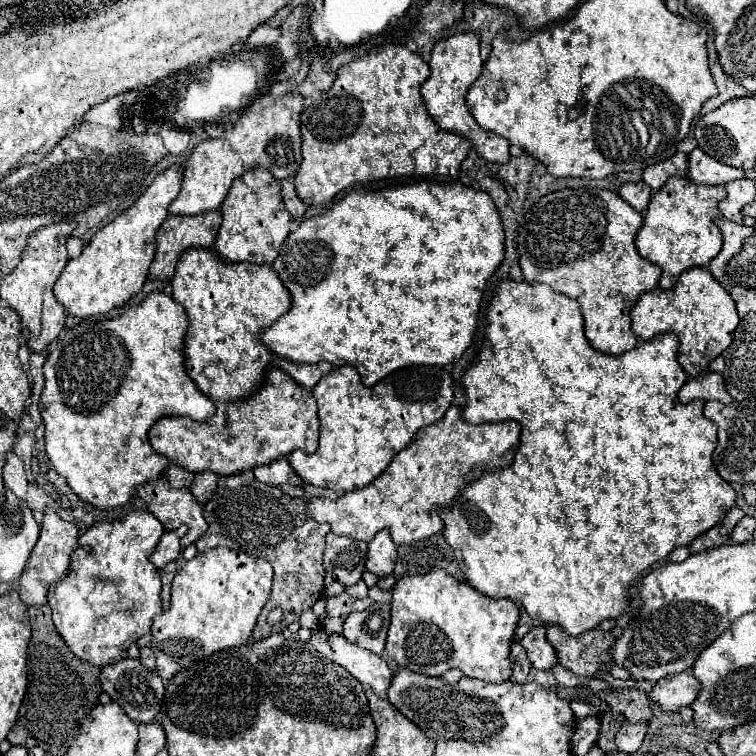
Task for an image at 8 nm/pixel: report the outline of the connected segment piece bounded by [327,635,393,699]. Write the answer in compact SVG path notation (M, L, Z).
M331 635L327 643L333 649L335 663L345 667L361 685L369 685L377 697L385 699L385 691L391 685L393 673L379 655L367 649L359 649L343 635Z

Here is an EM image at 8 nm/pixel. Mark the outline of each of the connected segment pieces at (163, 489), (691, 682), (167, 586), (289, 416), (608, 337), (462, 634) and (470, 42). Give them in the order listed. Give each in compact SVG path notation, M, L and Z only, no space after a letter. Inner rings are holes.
M165 477L139 485L137 497L161 521L165 531L171 531L179 525L189 527L181 539L183 547L195 543L207 529L203 511L189 489L173 489Z
M683 671L663 681L655 683L647 697L659 705L661 711L679 711L685 705L691 705L699 693L699 681L691 671Z
M175 561L159 569L159 577L161 577L161 583L163 583L163 589L161 589L161 607L163 609L169 609L169 605L171 605L169 603L169 593L171 593L171 581L173 581L175 573L177 573L177 563Z
M279 367L265 369L265 381L261 387L247 399L239 399L233 403L215 403L215 415L209 421L193 421L187 417L163 417L149 429L149 443L153 449L167 457L171 463L191 471L213 471L215 475L235 475L241 469L253 469L257 465L267 465L271 461L289 457L291 451L303 449L305 453L315 453L319 437L319 419L317 419L317 403L311 391L303 389L287 373Z
M561 189L541 197L527 213L521 215L517 229L517 253L523 275L529 283L545 283L557 293L575 297L585 317L585 337L589 343L607 355L623 355L637 345L631 331L629 313L639 295L655 289L661 269L643 259L635 249L635 235L641 229L643 215L623 199L605 189Z
M433 569L427 575L401 577L393 587L391 601L391 625L387 633L385 651L391 661L397 665L423 673L423 675L443 675L447 669L459 667L467 677L483 679L487 683L503 683L511 677L511 659L509 645L514 638L520 617L519 607L510 599L489 599L477 589L457 581L441 569Z
M457 33L453 37L447 37L447 39L435 43L429 67L431 67L431 77L423 83L421 93L423 93L423 101L427 105L427 111L437 121L437 125L447 131L467 137L473 143L473 147L477 149L477 153L481 157L485 157L487 161L507 163L511 157L509 143L503 137L479 127L465 105L467 89L471 87L471 83L479 77L479 73L483 69L483 61L479 55L479 35L477 33Z

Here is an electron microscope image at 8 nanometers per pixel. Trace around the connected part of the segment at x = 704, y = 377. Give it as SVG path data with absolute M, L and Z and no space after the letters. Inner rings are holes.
M701 373L693 379L689 379L681 389L679 389L679 401L689 403L693 399L703 399L703 401L721 401L721 403L733 403L729 393L725 391L723 377L719 373Z

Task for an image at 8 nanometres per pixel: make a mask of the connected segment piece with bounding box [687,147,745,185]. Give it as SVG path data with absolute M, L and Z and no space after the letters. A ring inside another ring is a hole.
M695 147L689 155L689 179L695 183L705 183L705 185L725 185L733 179L745 177L743 169L737 167L727 167L725 163L709 157L703 153L699 147Z

